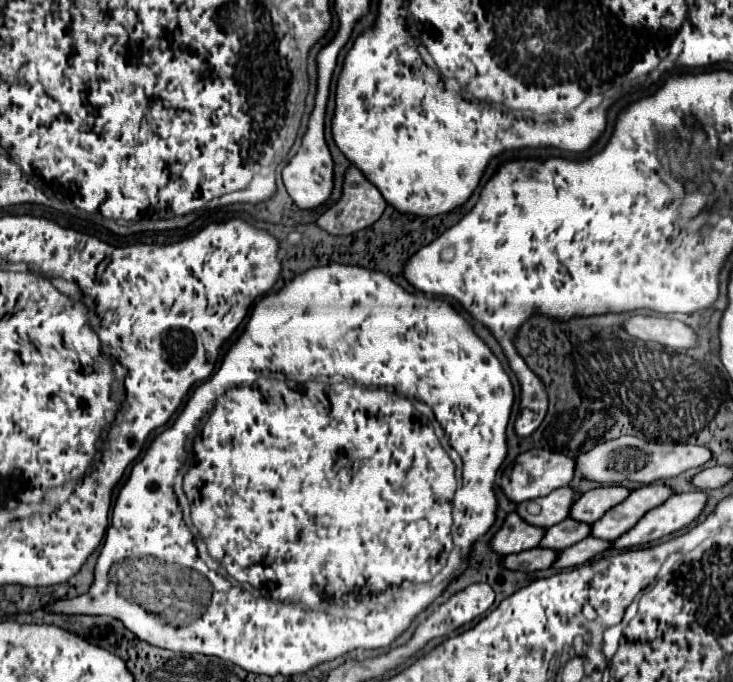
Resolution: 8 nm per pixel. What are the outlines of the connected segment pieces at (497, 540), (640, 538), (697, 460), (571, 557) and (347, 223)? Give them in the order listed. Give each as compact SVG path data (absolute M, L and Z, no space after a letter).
M510 512L504 518L502 528L488 542L488 548L500 556L506 556L506 554L514 554L538 546L542 536L544 536L542 528L524 524L524 520L520 520L516 512Z
M702 490L672 494L664 504L648 510L636 522L634 528L612 540L612 548L622 550L632 546L642 546L680 530L688 526L692 520L696 520L696 516L704 508L704 502L706 502L706 494Z
M620 436L614 440L606 440L596 444L592 450L576 456L576 474L586 480L598 482L600 486L614 486L626 480L638 484L652 484L662 478L678 476L690 468L704 466L710 460L710 452L704 446L690 446L690 444L656 444L646 442L636 436Z
M584 538L578 544L572 544L570 548L564 548L558 552L552 568L556 570L564 570L564 568L574 568L580 566L584 562L588 562L590 558L594 558L596 554L608 550L610 542L604 540L596 540L596 538Z
M350 166L346 170L346 174L344 174L340 198L324 214L320 214L316 224L322 230L330 232L330 234L354 234L354 232L358 232L362 228L372 226L380 218L384 208L386 208L386 200L380 196L378 188L376 186L368 186L368 182L362 178L362 172L356 166Z

